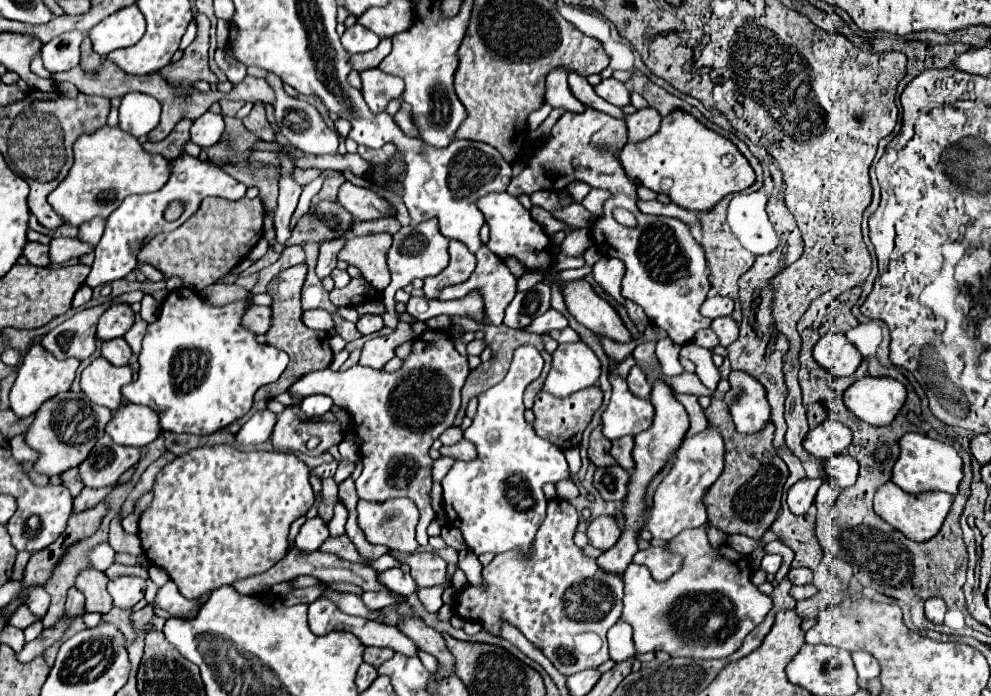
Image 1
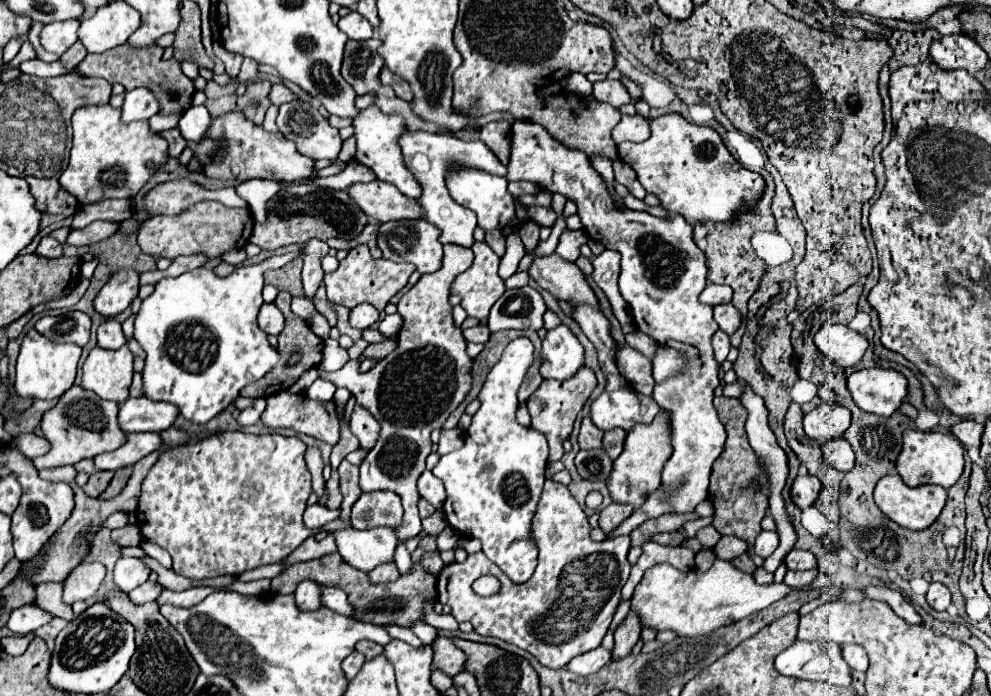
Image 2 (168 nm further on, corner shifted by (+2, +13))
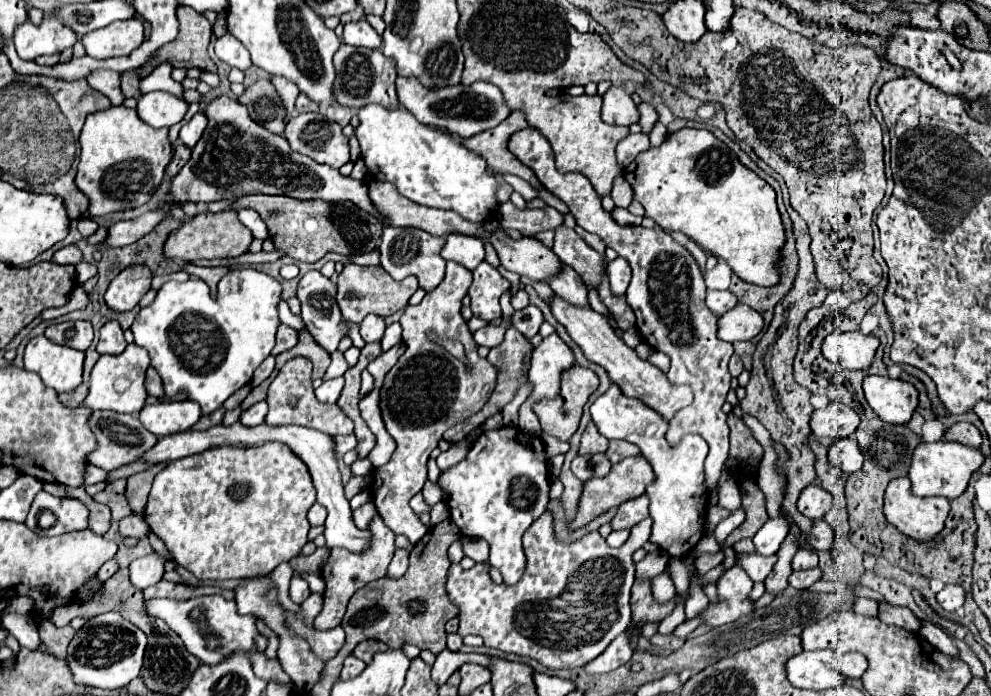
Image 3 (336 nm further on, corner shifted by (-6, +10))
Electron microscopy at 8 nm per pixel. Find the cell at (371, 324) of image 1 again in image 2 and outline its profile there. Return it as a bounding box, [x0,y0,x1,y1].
[350,303,378,329]

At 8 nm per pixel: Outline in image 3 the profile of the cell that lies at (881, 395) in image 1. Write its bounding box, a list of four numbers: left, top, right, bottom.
[864,376,918,424]

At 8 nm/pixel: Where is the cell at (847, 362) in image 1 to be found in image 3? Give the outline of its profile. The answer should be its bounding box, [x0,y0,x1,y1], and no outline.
[822,332,878,370]

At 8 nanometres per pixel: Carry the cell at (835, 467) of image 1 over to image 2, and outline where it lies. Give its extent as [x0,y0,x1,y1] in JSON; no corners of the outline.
[824,439,854,471]

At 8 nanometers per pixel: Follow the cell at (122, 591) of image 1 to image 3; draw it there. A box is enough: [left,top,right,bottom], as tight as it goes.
[130,552,166,590]

